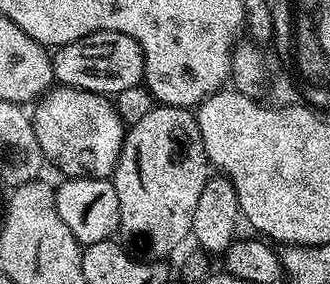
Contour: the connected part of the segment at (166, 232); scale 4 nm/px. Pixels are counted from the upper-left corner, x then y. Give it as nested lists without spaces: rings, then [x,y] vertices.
[[[156,104],[149,111],[149,115],[145,115],[145,119],[141,119],[141,123],[132,125],[126,130],[123,139],[123,146],[119,152],[119,161],[115,164],[113,184],[115,186],[115,194],[117,195],[117,203],[119,204],[119,233],[122,234],[122,236],[127,236],[133,244],[140,245],[140,247],[147,252],[144,254],[150,255],[152,258],[163,259],[168,255],[174,254],[176,250],[178,250],[180,246],[191,237],[193,211],[197,211],[197,199],[201,199],[201,190],[205,188],[208,176],[209,162],[205,155],[205,147],[201,143],[201,131],[199,130],[199,123],[196,114],[192,112],[191,109]]]

